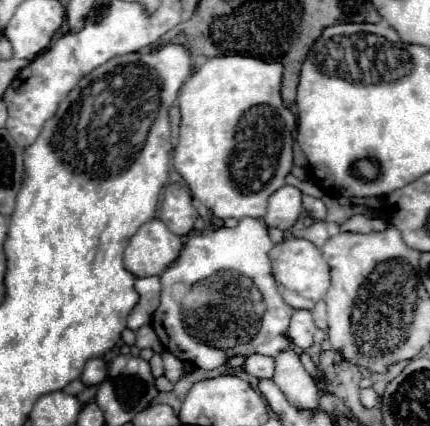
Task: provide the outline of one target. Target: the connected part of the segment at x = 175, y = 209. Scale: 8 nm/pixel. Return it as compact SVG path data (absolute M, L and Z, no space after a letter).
M169 184L159 208L159 218L171 228L171 232L185 236L191 232L197 218L197 210L191 202L191 192L185 184Z

